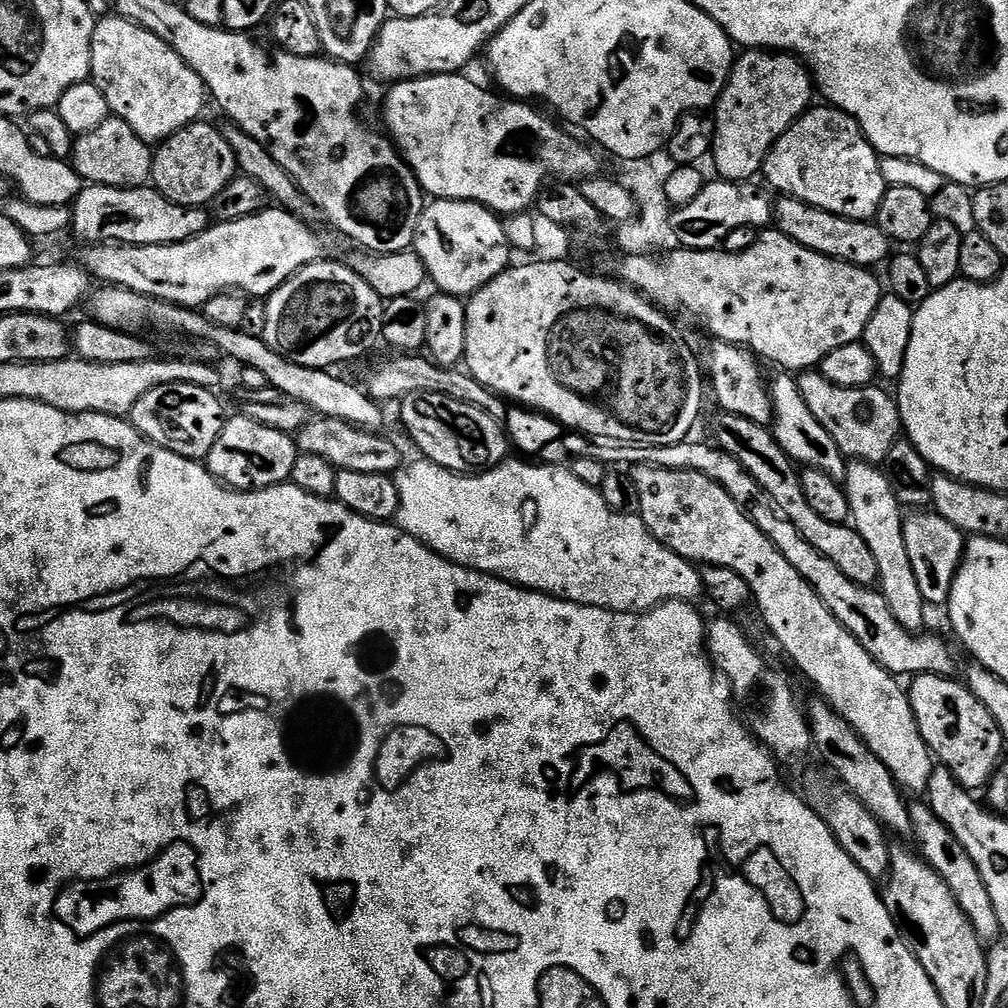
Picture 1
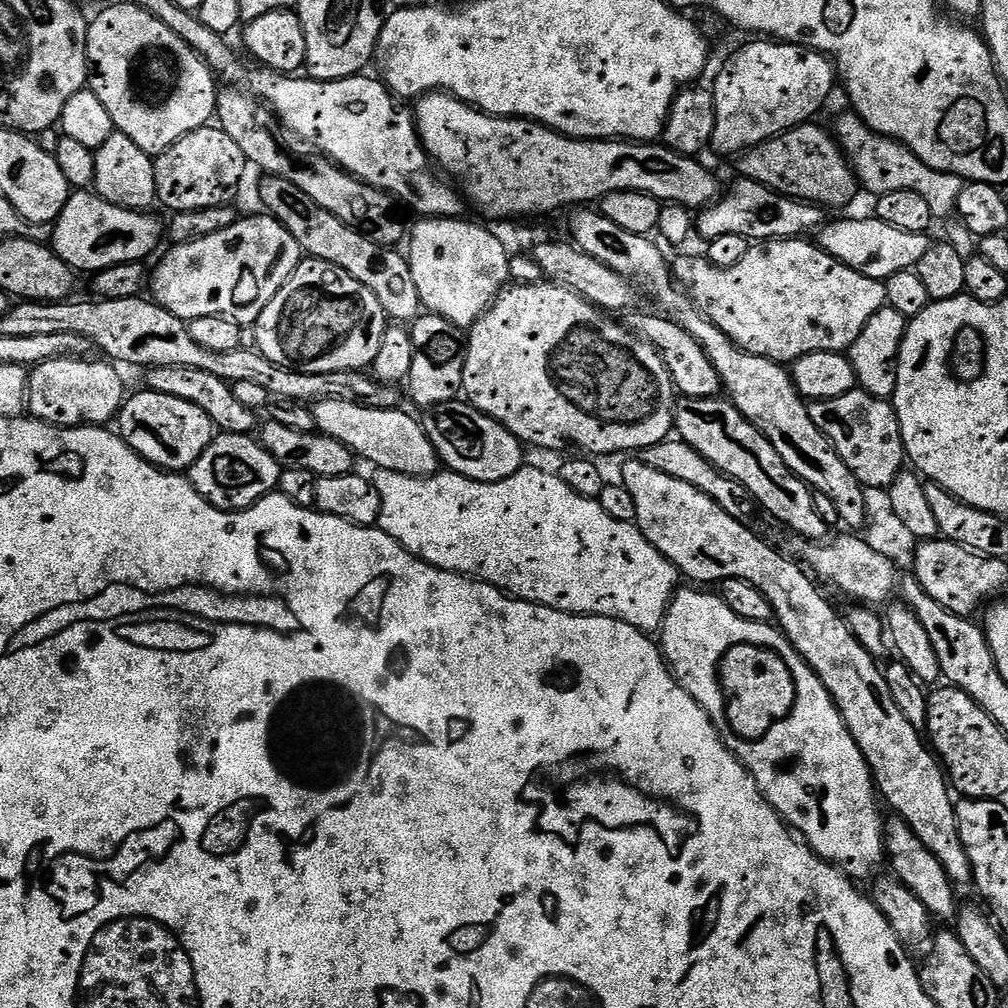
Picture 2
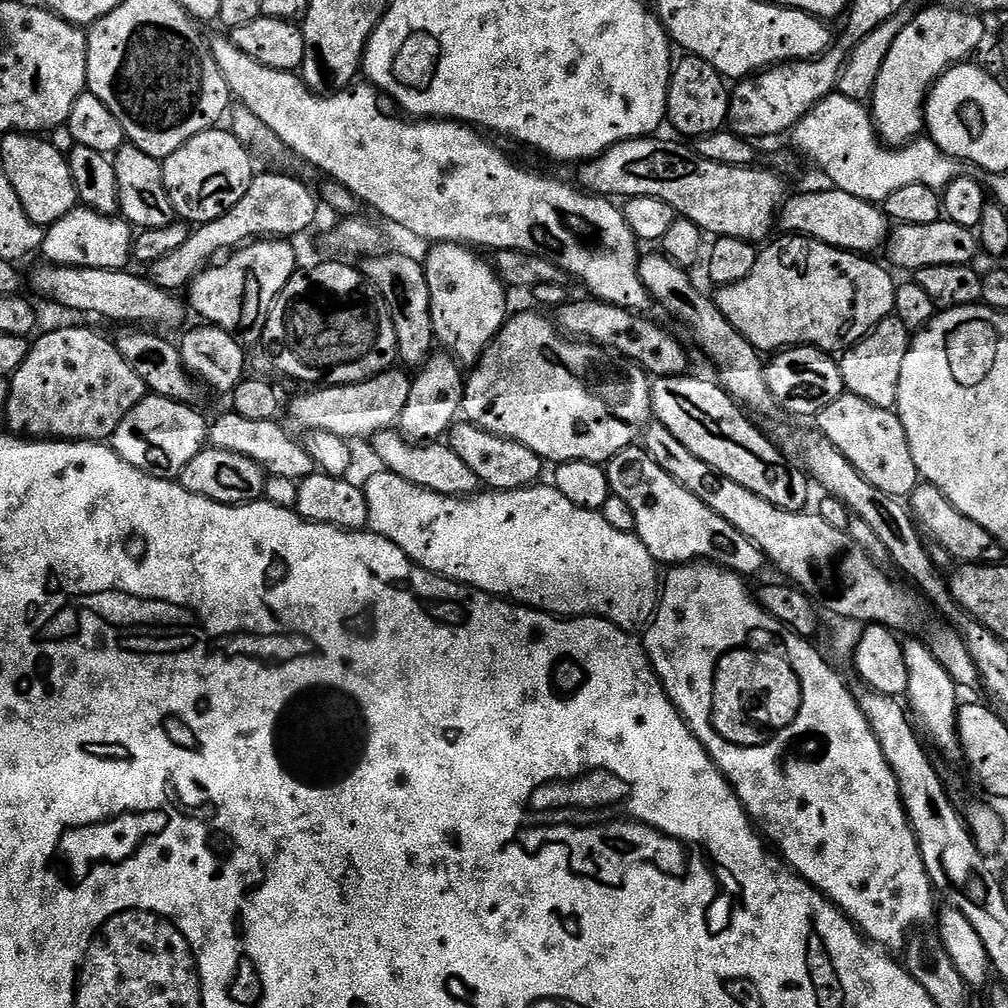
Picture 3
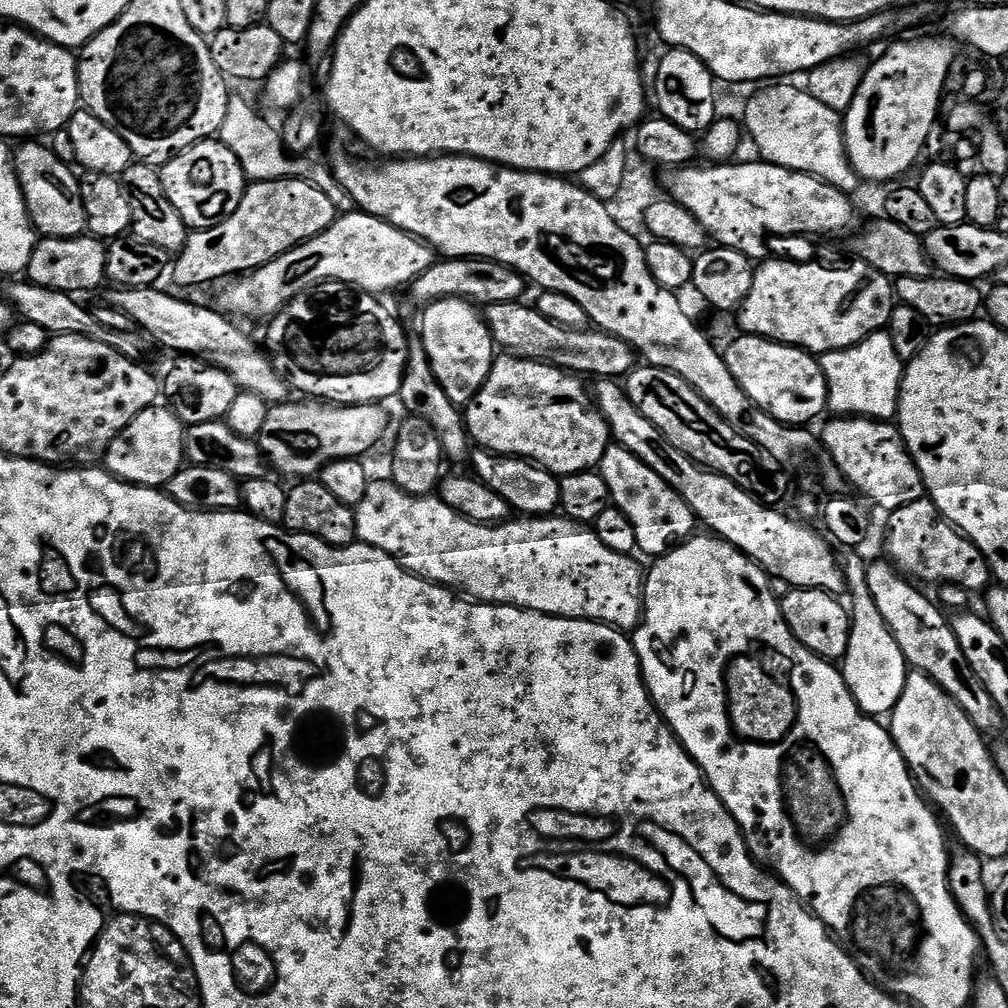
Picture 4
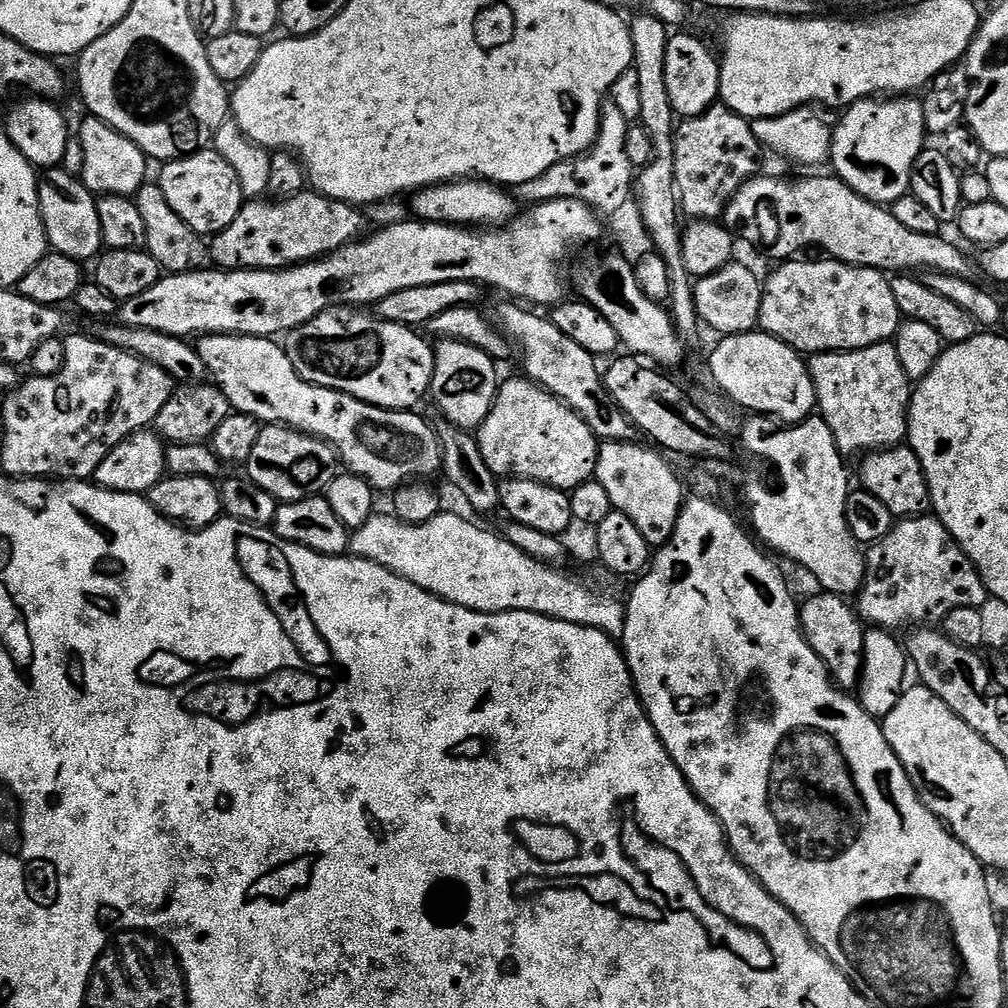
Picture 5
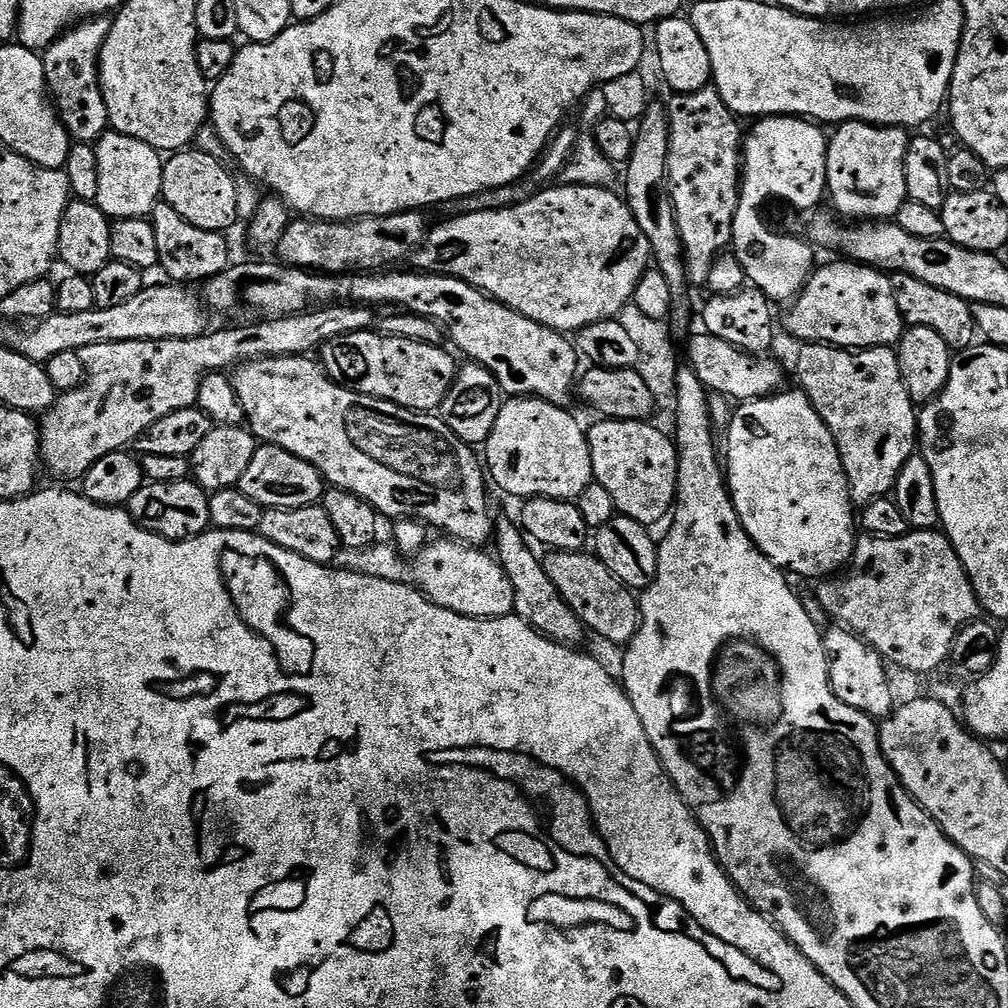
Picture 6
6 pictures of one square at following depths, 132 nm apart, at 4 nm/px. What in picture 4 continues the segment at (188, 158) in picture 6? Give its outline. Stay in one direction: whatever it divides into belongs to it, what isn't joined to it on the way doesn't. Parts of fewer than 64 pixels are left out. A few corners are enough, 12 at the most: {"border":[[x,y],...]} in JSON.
{"border":[[216,138],[159,169],[189,230],[238,210],[246,177]]}

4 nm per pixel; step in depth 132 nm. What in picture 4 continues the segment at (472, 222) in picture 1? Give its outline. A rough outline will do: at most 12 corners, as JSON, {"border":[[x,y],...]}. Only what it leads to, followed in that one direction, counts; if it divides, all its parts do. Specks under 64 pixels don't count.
{"border":[[435,300],[418,340],[446,398],[467,406],[498,355],[481,309]]}

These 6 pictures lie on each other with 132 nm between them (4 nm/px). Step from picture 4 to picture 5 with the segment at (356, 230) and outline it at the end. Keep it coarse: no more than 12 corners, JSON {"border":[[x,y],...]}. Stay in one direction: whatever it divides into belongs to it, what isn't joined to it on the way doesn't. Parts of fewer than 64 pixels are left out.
{"border":[[578,200],[503,225],[411,218],[319,260],[161,275],[119,323],[279,337],[327,308],[473,280],[555,306]]}

